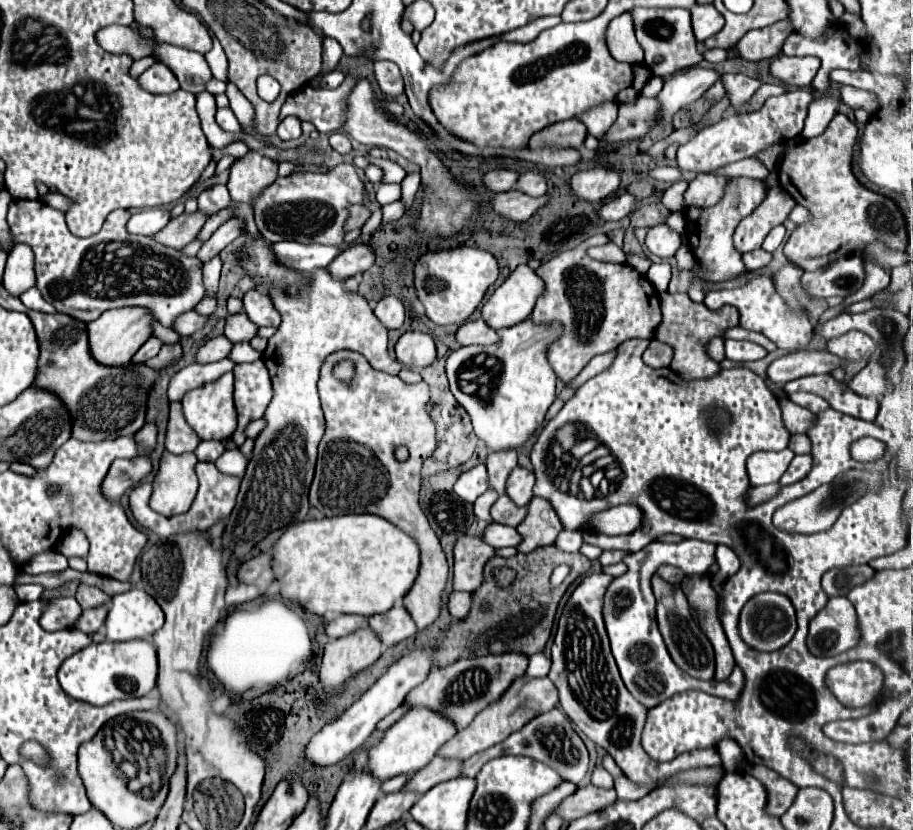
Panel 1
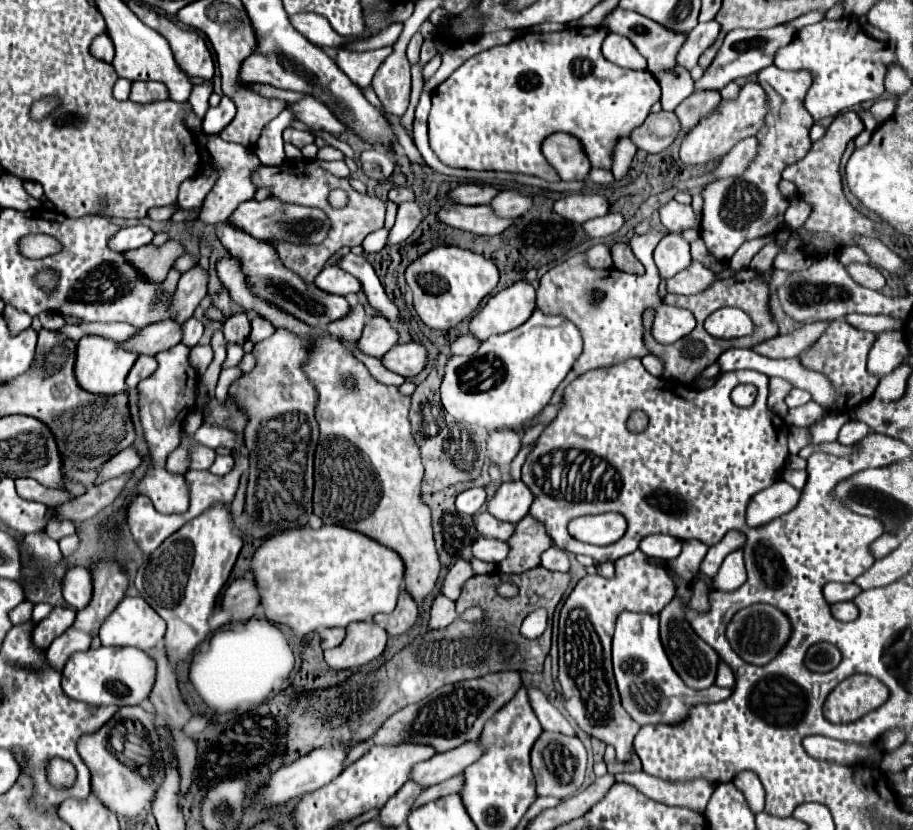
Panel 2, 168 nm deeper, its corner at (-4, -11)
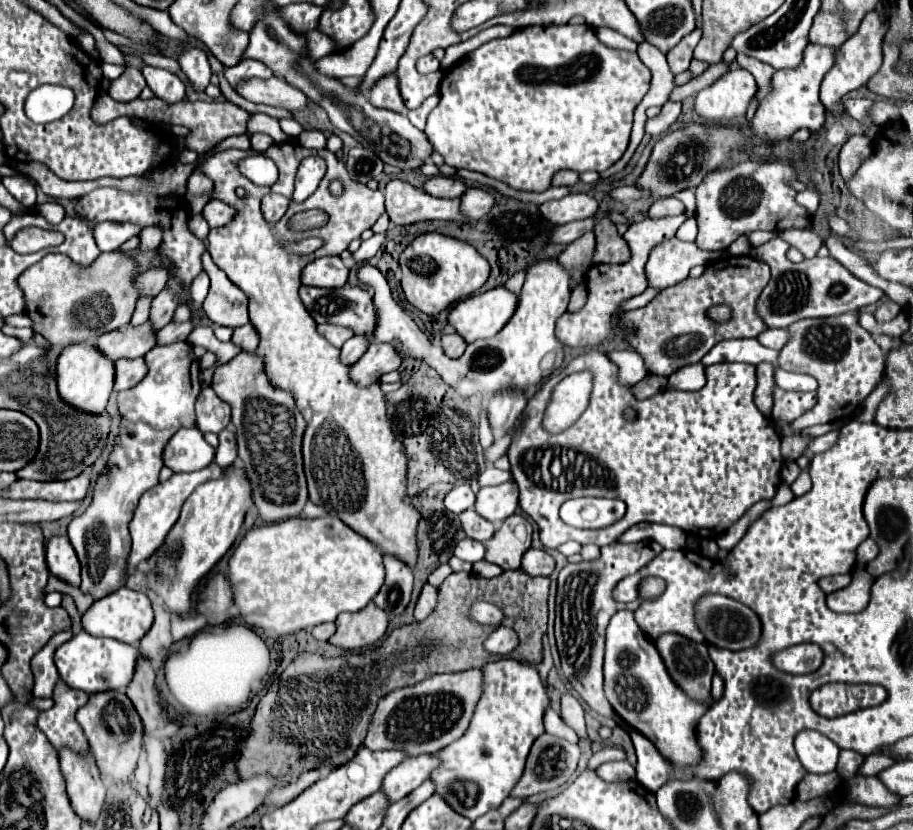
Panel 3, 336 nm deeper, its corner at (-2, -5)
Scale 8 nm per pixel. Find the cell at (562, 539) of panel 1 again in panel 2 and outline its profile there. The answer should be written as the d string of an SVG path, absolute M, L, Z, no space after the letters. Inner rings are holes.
M548 548L544 554L542 554L542 566L546 566L548 570L556 570L556 572L568 572L570 570L570 554L562 548Z

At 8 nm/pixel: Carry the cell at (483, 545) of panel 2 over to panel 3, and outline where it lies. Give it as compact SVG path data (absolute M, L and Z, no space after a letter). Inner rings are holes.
M464 538L464 540L460 540L456 544L454 556L460 558L460 560L464 560L464 562L474 564L474 562L478 562L478 560L484 558L484 544L482 542L472 542L470 538Z

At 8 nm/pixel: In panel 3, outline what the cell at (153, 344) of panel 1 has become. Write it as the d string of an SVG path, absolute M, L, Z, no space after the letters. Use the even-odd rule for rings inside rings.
M144 358L136 360L116 360L114 362L114 390L122 392L134 388L146 376L146 362Z

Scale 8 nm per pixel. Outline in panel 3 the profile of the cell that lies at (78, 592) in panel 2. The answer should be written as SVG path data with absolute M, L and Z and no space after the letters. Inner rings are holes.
M52 536L46 544L48 568L54 576L80 586L80 562L68 540L68 536Z

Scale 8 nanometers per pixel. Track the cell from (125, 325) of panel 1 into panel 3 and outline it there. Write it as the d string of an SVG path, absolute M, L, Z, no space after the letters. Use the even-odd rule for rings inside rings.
M82 342L74 344L62 350L56 362L56 386L60 398L72 406L78 412L86 414L102 414L108 402L108 396L112 392L112 382L114 382L114 362L104 358L92 342Z

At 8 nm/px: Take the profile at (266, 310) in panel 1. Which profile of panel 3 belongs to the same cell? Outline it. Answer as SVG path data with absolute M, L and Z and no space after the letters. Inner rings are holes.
M246 324L246 326L240 326L240 328L234 330L232 342L236 346L240 346L244 352L254 352L256 346L258 346L258 334L256 334L252 324Z

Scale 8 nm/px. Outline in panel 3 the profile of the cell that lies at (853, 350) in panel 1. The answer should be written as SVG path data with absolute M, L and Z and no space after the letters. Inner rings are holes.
M846 312L830 318L804 318L786 328L790 338L780 350L778 366L788 372L810 374L818 380L818 402L812 410L792 422L794 430L826 422L854 420L864 400L882 382L884 352L872 336L860 326L858 312Z

